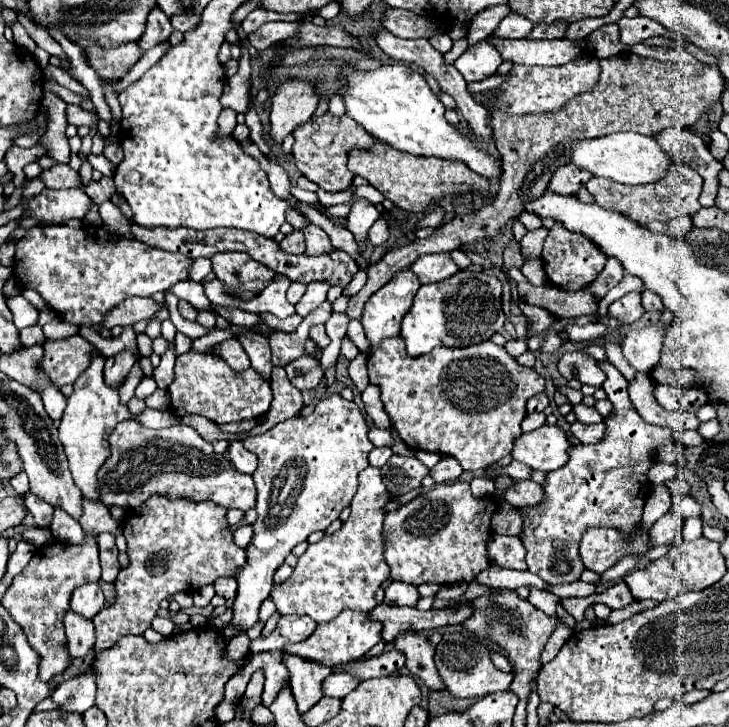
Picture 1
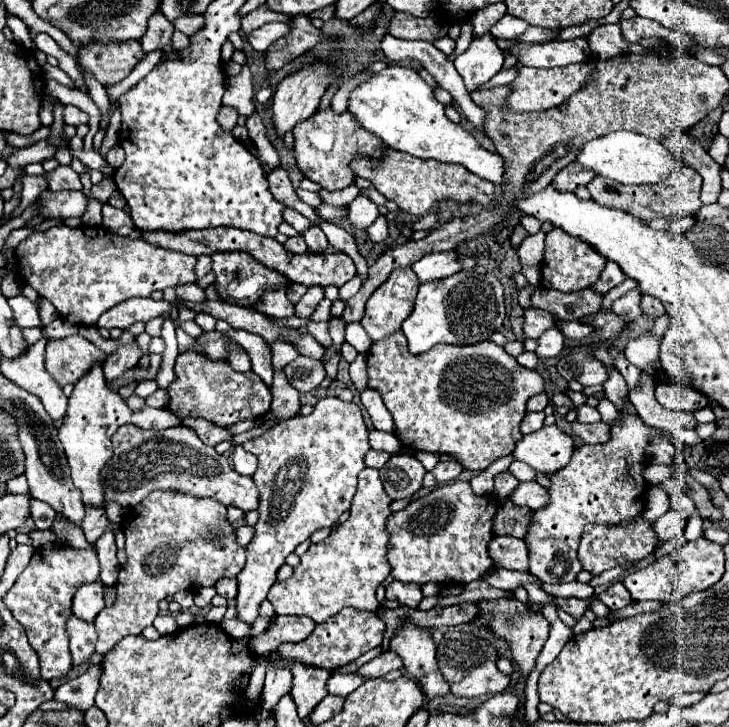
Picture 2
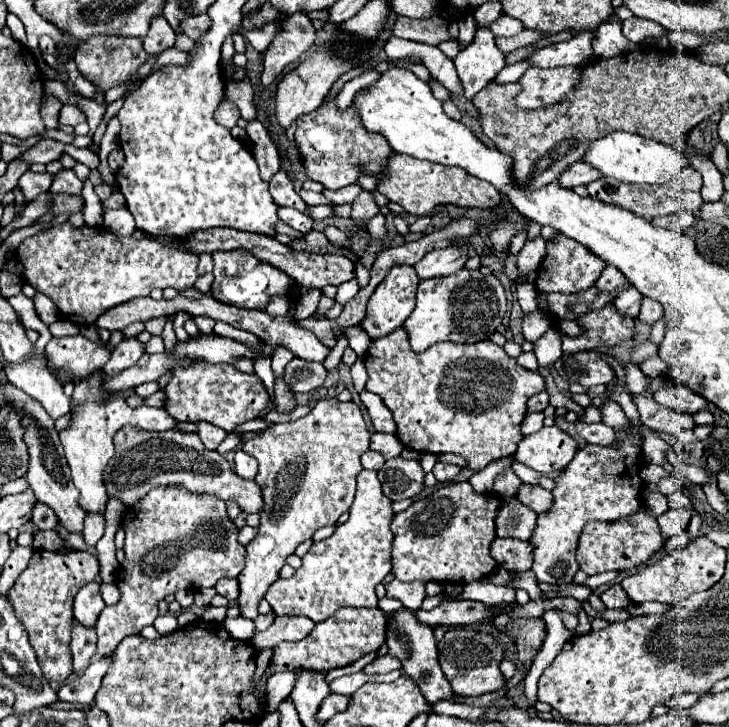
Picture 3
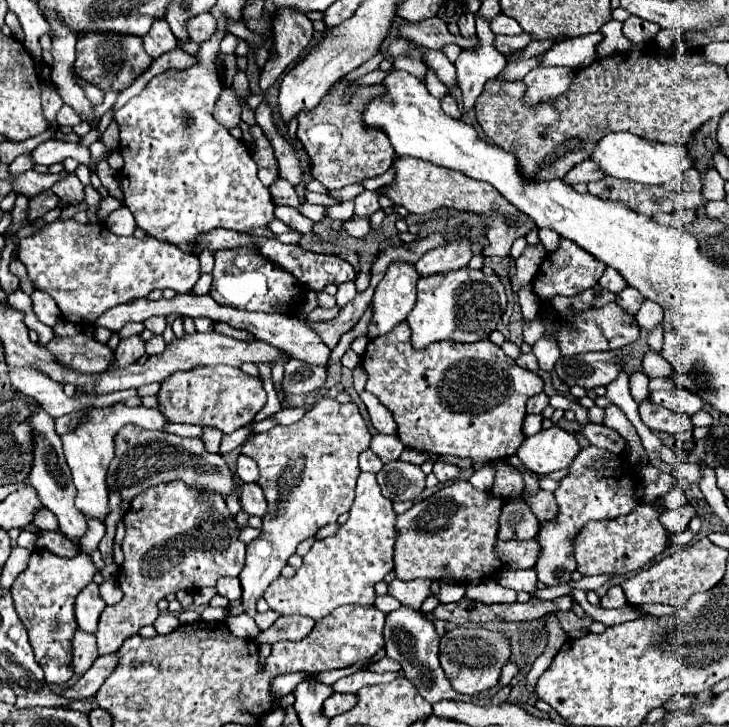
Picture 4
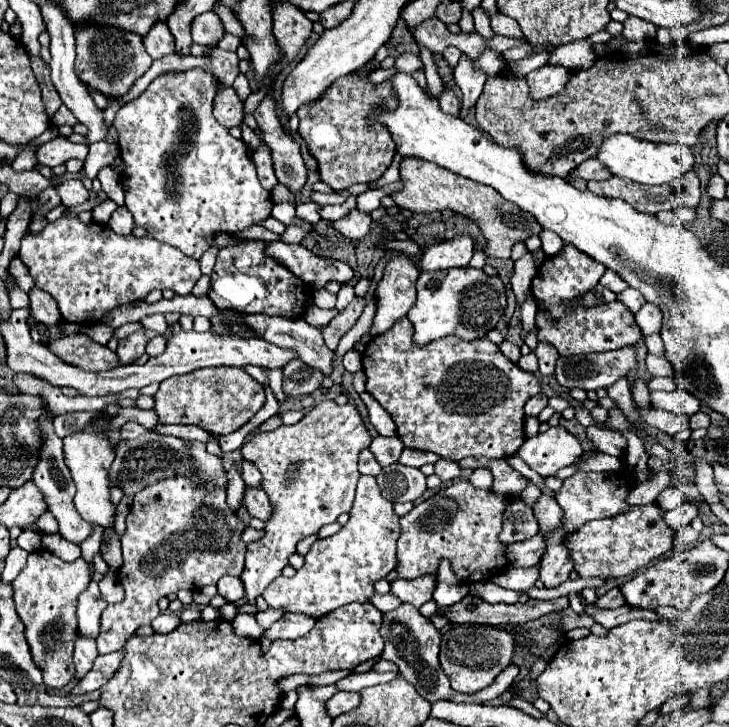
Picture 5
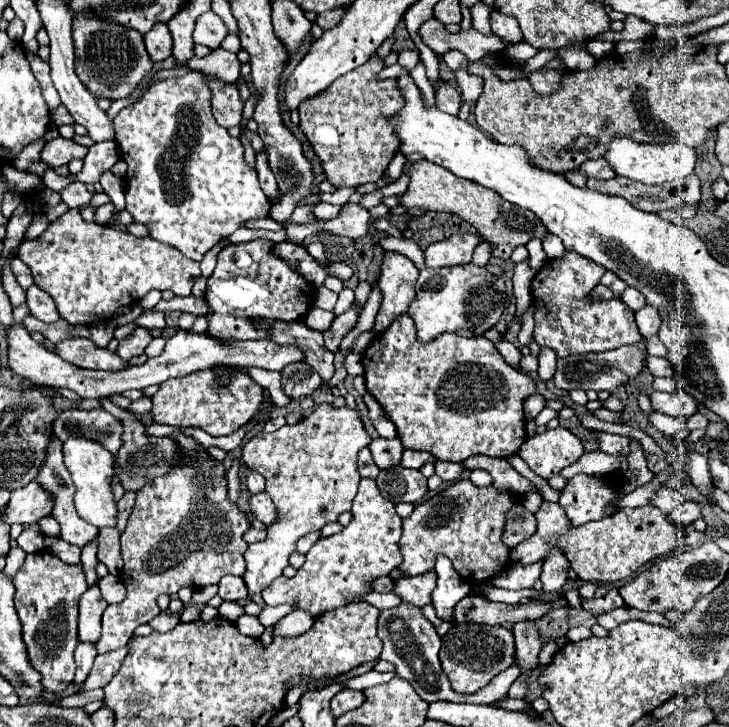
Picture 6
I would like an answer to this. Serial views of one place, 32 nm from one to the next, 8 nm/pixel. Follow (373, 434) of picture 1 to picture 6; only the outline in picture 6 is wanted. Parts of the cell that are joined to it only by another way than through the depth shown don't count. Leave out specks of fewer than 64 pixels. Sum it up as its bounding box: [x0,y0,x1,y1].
[370,438,404,470]

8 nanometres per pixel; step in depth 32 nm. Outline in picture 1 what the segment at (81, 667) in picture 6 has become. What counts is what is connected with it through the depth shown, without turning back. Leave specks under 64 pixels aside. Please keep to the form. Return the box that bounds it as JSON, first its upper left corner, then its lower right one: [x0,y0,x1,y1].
[64,610,96,658]

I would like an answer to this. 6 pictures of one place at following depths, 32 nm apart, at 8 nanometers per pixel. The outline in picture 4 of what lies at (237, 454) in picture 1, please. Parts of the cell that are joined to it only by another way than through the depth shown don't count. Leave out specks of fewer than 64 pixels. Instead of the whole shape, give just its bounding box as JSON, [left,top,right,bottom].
[236,454,260,484]

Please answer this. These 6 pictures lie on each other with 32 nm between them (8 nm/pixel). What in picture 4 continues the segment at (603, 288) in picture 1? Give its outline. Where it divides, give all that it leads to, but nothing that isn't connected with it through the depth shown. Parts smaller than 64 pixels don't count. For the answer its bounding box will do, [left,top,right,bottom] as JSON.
[598,268,628,290]

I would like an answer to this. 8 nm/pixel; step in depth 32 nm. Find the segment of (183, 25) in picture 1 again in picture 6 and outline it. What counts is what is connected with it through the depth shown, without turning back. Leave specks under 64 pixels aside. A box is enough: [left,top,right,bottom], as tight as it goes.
[194,10,228,48]

